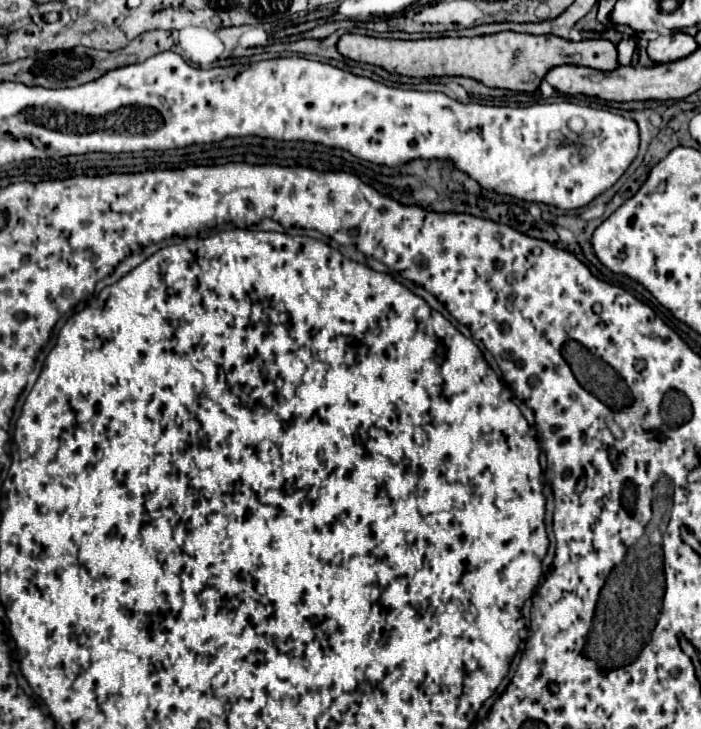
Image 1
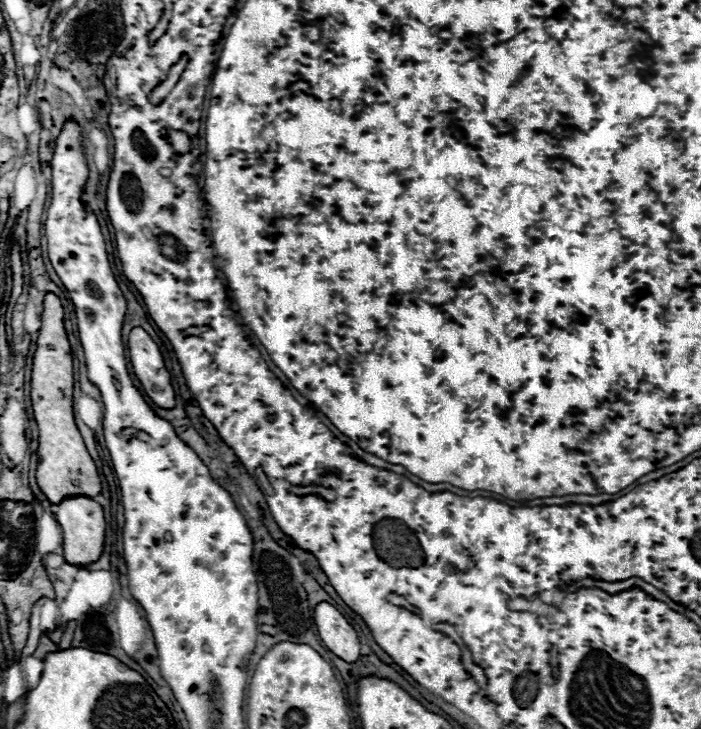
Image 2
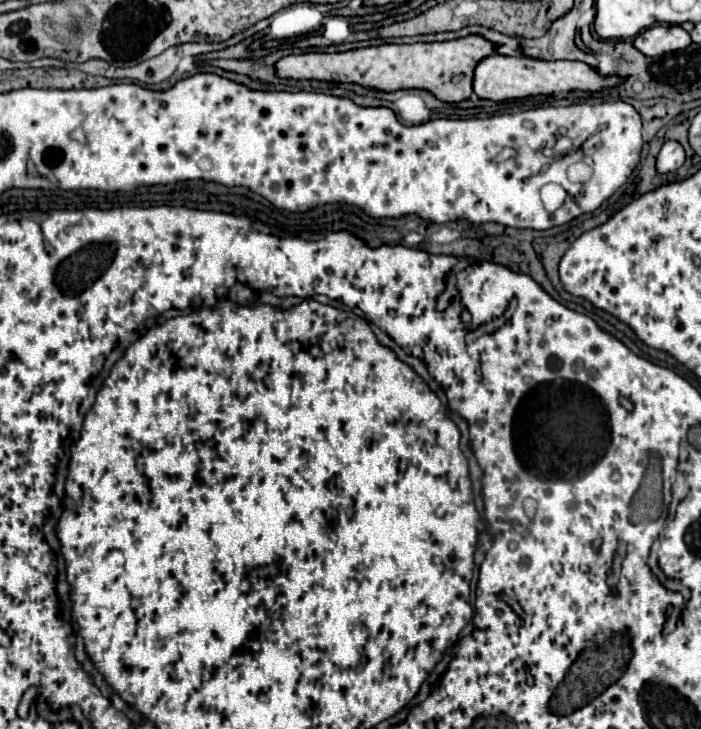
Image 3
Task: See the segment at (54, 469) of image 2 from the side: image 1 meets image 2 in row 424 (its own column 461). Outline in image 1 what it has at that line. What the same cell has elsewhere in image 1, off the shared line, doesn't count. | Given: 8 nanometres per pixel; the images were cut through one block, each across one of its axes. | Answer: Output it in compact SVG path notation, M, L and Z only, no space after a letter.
M500 32L492 36L474 38L426 38L426 40L384 40L372 36L344 34L336 44L338 52L350 60L366 62L384 68L390 74L402 74L412 78L430 76L466 76L474 78L490 88L504 88L514 92L538 90L546 72L560 64L590 66L594 70L614 70L618 66L616 46L608 40L580 40L570 42L554 34L532 36L518 32Z

